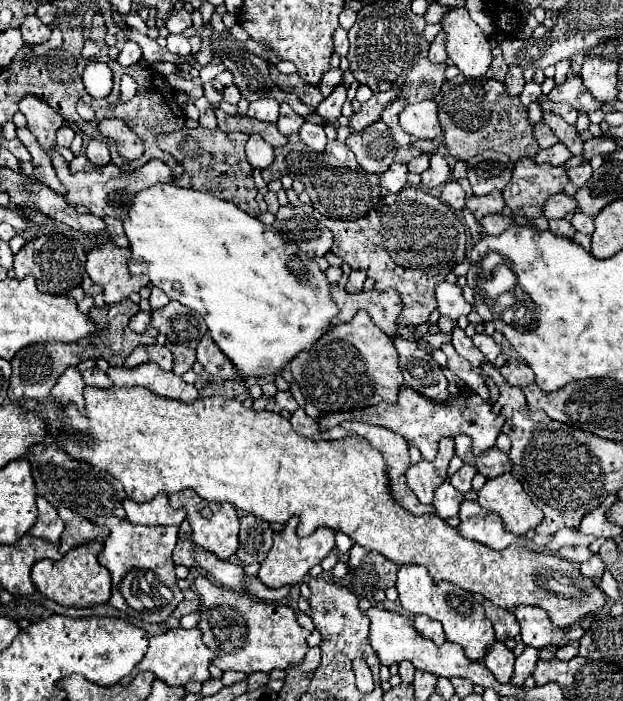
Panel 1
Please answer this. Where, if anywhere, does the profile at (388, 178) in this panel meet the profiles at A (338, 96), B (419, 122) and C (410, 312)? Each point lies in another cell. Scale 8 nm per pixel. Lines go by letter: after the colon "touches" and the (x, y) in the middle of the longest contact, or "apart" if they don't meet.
A: apart
B: apart
C: touches (397, 191)

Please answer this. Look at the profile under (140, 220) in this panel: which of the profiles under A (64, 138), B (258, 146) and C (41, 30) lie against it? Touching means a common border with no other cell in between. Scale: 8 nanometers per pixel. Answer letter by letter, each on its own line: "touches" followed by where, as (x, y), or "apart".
A: apart
B: apart
C: apart

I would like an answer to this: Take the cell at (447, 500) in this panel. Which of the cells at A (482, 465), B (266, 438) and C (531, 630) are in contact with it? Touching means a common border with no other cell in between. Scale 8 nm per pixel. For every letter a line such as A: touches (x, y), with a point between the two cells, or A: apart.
A: apart
B: touches (439, 516)
C: apart

